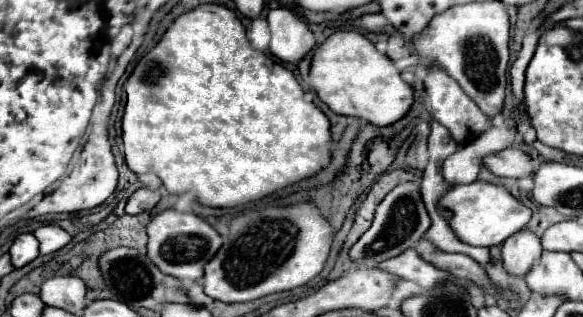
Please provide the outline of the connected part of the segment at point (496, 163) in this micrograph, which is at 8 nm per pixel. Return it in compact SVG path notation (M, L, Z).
M503 149L497 153L485 155L481 163L483 167L487 167L491 173L499 177L521 179L521 177L531 177L531 173L535 173L531 157L519 149Z

